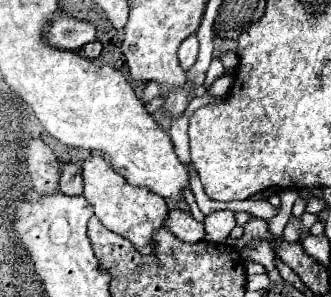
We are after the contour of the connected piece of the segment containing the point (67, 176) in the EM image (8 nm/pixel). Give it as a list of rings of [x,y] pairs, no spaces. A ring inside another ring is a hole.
[[[64,164],[62,176],[60,176],[60,192],[62,194],[82,194],[84,182],[80,178],[80,164]]]

